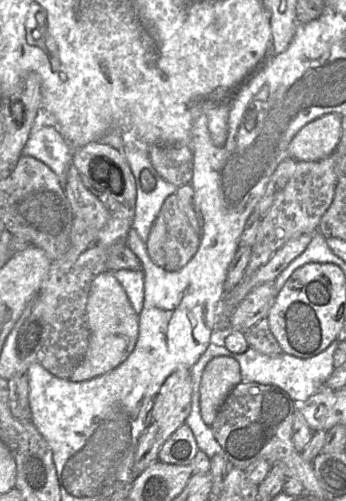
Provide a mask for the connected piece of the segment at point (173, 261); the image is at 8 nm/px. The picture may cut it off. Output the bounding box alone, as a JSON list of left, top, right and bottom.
[146,195,200,271]

